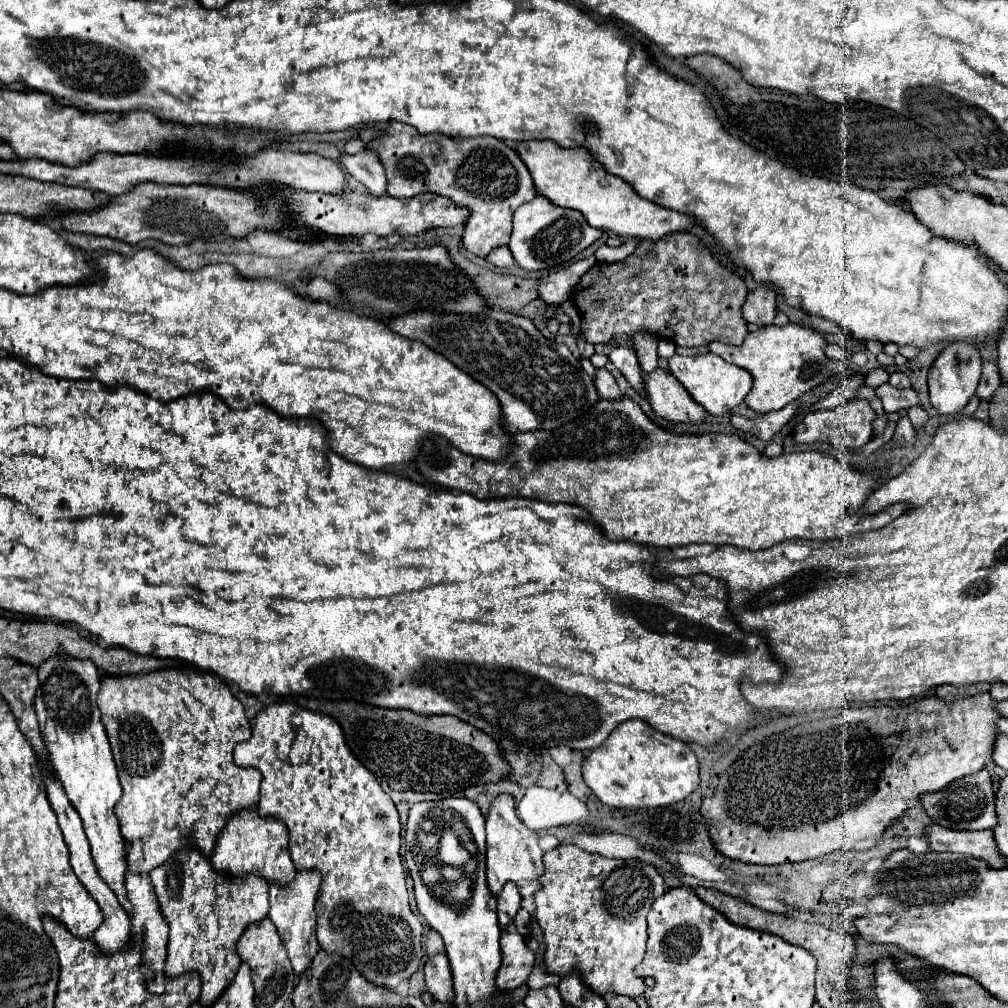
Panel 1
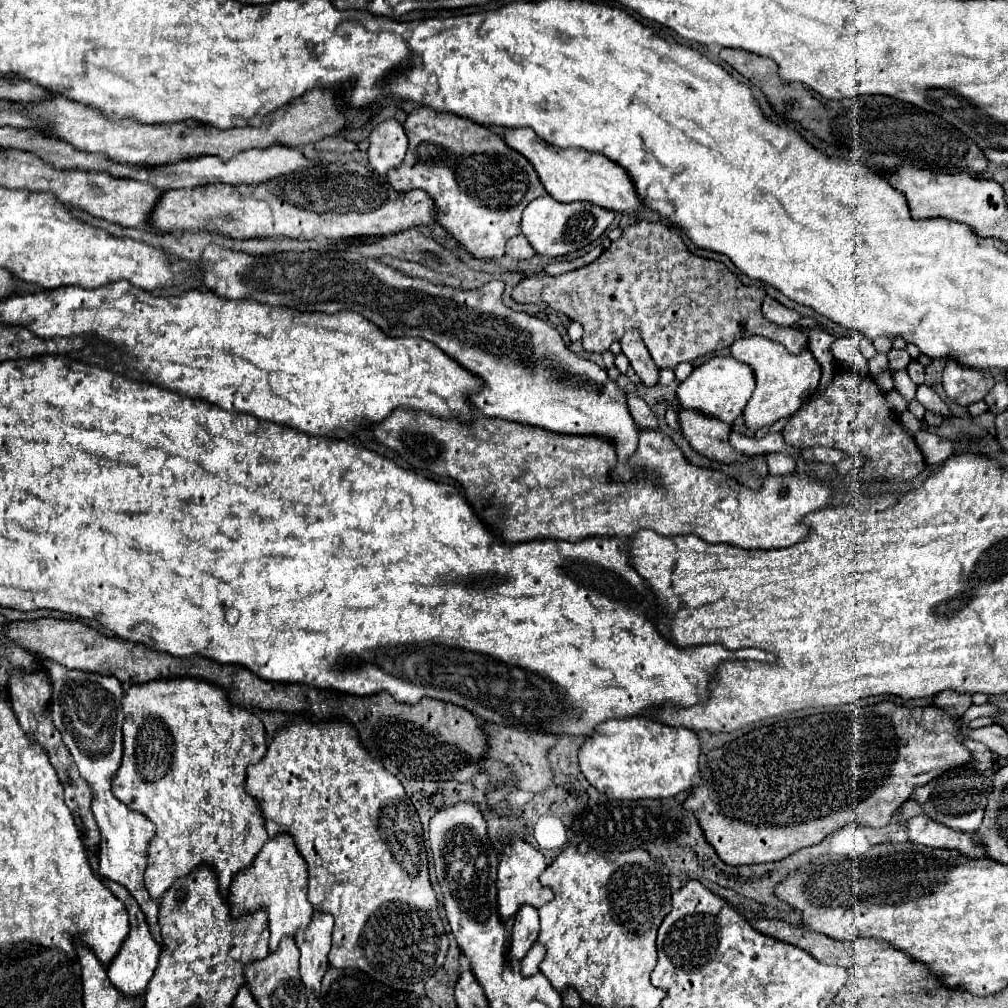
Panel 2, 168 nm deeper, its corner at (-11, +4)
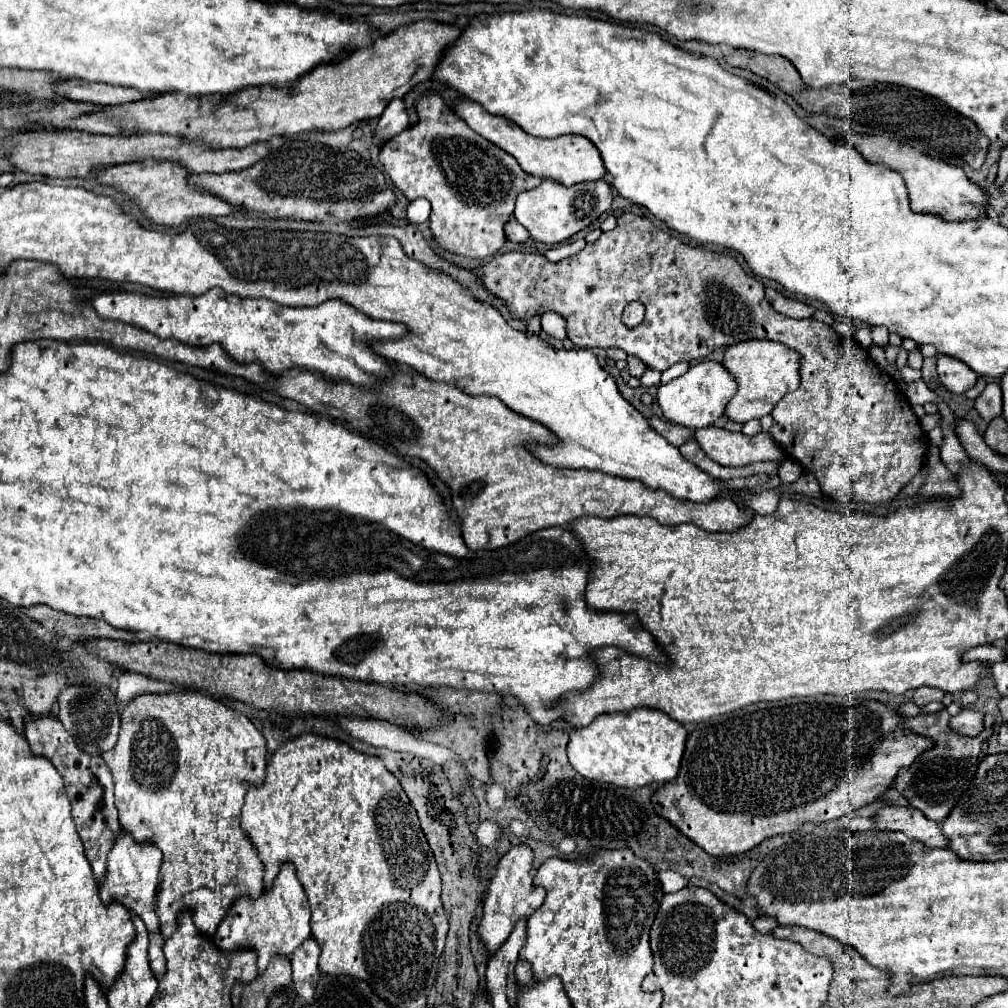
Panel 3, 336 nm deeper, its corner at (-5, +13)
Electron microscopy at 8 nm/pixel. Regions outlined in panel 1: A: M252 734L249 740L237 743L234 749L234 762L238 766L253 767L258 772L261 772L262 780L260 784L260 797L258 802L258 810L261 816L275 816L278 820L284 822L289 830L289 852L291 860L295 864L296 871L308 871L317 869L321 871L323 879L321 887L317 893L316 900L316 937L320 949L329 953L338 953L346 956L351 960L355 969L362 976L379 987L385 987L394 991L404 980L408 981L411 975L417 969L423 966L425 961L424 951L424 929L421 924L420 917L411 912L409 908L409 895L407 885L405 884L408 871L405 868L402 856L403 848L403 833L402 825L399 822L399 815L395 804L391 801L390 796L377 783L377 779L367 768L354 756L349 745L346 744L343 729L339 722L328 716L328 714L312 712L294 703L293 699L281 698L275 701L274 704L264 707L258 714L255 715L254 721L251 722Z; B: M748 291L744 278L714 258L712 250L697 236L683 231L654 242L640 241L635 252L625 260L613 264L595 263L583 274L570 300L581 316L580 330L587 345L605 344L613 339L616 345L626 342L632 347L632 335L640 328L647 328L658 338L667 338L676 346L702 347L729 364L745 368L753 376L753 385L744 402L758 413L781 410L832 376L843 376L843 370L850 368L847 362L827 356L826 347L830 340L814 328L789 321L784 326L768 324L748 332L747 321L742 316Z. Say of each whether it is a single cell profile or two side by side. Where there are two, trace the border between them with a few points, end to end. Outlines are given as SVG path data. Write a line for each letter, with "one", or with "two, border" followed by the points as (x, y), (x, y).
A: one
B: two, border (748, 332), (743, 341), (737, 346), (713, 340), (704, 347)

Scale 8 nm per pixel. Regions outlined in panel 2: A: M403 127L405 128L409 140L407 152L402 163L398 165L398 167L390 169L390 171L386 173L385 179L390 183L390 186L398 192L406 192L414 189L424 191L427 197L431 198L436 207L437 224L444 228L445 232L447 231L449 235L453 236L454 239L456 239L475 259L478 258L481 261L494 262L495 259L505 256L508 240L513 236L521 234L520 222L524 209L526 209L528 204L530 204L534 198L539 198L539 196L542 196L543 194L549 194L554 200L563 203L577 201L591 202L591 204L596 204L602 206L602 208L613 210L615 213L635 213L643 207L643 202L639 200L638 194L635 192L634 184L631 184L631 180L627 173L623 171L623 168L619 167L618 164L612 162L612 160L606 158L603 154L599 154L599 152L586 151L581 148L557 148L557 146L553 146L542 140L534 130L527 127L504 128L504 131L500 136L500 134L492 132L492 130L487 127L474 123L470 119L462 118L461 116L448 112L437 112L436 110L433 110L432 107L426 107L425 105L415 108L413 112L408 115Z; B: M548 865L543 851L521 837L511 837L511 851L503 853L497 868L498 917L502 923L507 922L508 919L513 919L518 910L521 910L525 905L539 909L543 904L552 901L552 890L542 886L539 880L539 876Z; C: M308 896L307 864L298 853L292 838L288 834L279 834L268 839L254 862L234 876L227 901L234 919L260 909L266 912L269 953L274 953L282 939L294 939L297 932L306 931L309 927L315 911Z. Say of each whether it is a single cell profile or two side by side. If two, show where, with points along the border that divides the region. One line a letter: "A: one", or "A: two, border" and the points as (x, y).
A: two, border (501, 136), (508, 145), (527, 160), (547, 193)
B: one
C: one

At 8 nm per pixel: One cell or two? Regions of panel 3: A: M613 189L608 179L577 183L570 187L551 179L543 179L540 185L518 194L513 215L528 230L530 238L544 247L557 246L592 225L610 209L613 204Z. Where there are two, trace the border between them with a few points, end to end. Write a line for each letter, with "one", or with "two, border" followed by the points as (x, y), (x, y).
A: one

